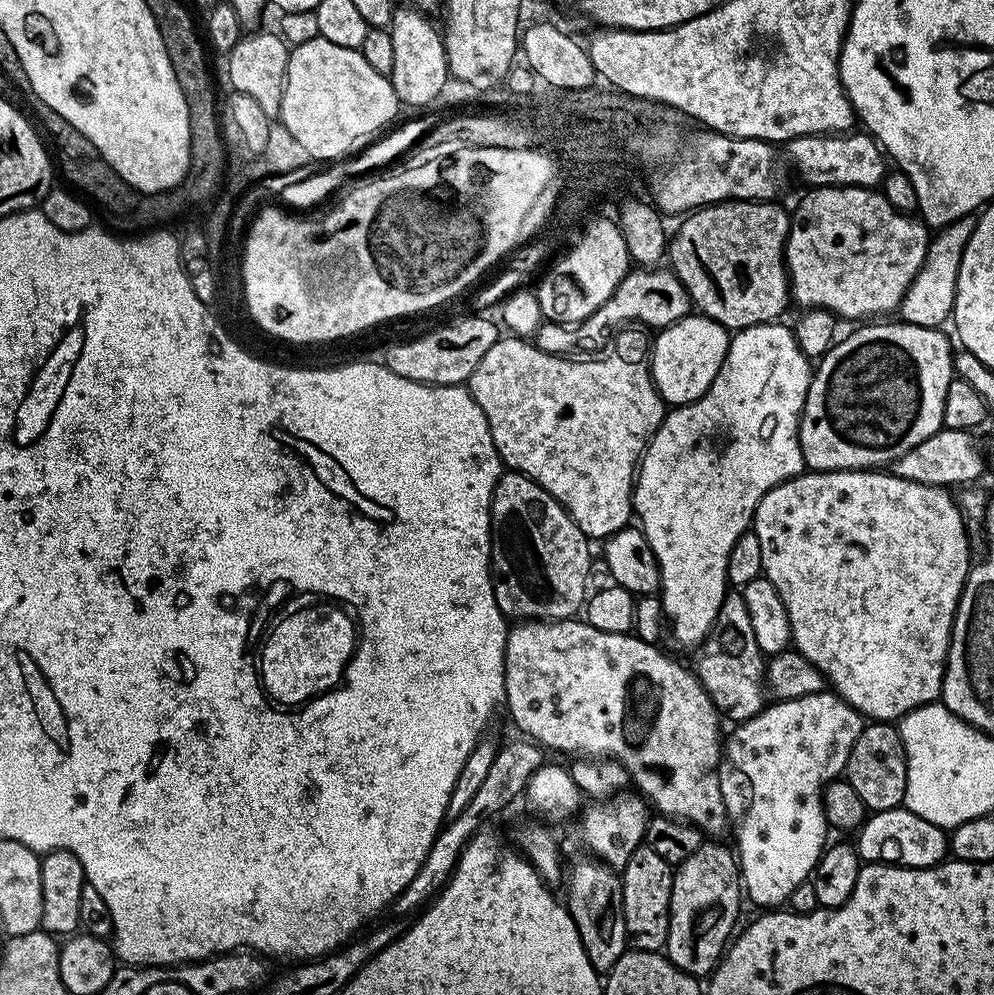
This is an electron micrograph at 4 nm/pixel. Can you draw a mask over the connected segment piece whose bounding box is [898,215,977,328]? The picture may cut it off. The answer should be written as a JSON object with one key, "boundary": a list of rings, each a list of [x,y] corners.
{"boundary":[[[975,215],[963,216],[939,229],[929,239],[926,258],[900,302],[898,316],[903,323],[940,328],[943,320],[947,321],[951,317],[956,301],[956,283],[958,270],[962,266],[962,254],[966,250],[966,242],[970,242],[970,234],[974,234],[976,221]]]}

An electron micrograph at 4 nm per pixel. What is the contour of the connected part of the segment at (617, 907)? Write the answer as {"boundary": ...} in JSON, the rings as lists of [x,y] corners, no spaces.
{"boundary":[[[595,859],[580,860],[572,869],[567,869],[568,913],[574,918],[574,926],[582,938],[582,946],[586,950],[586,958],[594,966],[598,974],[611,972],[612,967],[622,958],[629,947],[628,931],[622,914],[622,890],[619,875],[607,864]]]}

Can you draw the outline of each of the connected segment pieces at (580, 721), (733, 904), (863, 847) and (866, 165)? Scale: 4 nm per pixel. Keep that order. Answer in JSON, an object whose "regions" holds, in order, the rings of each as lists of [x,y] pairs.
{"regions":[[[[584,618],[571,620],[521,620],[508,628],[508,637],[504,647],[504,700],[512,720],[521,728],[523,735],[530,741],[553,748],[556,752],[576,752],[580,758],[611,758],[620,761],[628,772],[631,783],[637,784],[639,795],[659,815],[670,816],[678,820],[686,820],[695,824],[701,832],[711,834],[720,832],[724,828],[724,792],[720,789],[720,776],[716,767],[722,764],[722,736],[720,740],[721,717],[718,715],[712,699],[700,685],[695,671],[691,667],[683,668],[676,660],[671,660],[664,652],[659,652],[656,644],[647,644],[635,634],[627,632],[607,632],[598,630]]],[[[705,842],[686,858],[686,862],[675,865],[670,894],[670,926],[663,946],[668,961],[686,974],[707,977],[720,963],[726,945],[737,931],[740,896],[742,900],[738,860],[729,845],[727,848],[724,844]]],[[[903,806],[871,813],[860,825],[855,836],[854,847],[857,856],[861,861],[870,864],[932,868],[935,864],[945,863],[950,852],[950,836],[945,829],[934,826],[934,822],[926,822],[926,818],[918,818],[918,814]]],[[[867,131],[822,136],[795,136],[787,141],[792,168],[812,188],[876,188],[884,179],[886,156]]]]}

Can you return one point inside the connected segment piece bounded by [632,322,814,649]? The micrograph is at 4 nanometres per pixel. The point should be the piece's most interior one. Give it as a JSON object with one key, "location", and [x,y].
{"location":[698,484]}

